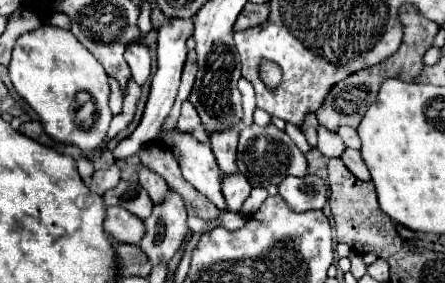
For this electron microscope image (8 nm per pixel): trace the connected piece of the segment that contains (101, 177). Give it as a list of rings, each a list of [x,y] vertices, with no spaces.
[[[111,165],[109,169],[93,173],[91,183],[89,183],[89,191],[95,195],[103,195],[105,191],[117,187],[119,181],[121,181],[121,169],[117,165]]]

